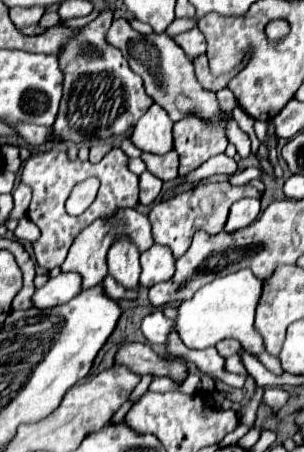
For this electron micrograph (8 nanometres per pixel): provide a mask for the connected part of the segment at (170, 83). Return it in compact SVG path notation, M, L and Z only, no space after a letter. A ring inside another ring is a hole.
M115 19L105 39L123 53L123 57L129 61L129 67L143 79L147 95L153 99L153 103L157 103L167 111L173 123L181 121L185 115L199 115L203 121L209 121L209 125L213 127L215 123L221 123L221 119L227 117L221 111L215 93L205 91L199 85L193 71L193 61L181 51L181 47L167 33L141 35L133 31L125 19Z

